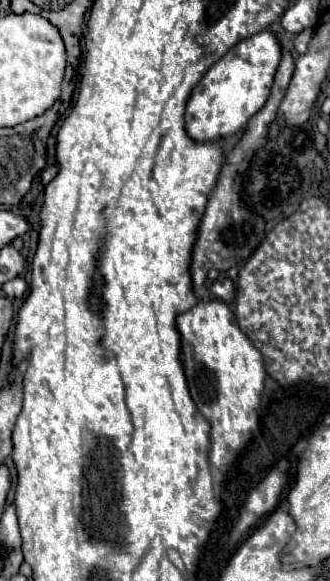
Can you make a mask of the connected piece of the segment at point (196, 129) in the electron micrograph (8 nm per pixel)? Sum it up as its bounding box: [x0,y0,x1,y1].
[186,30,282,142]

